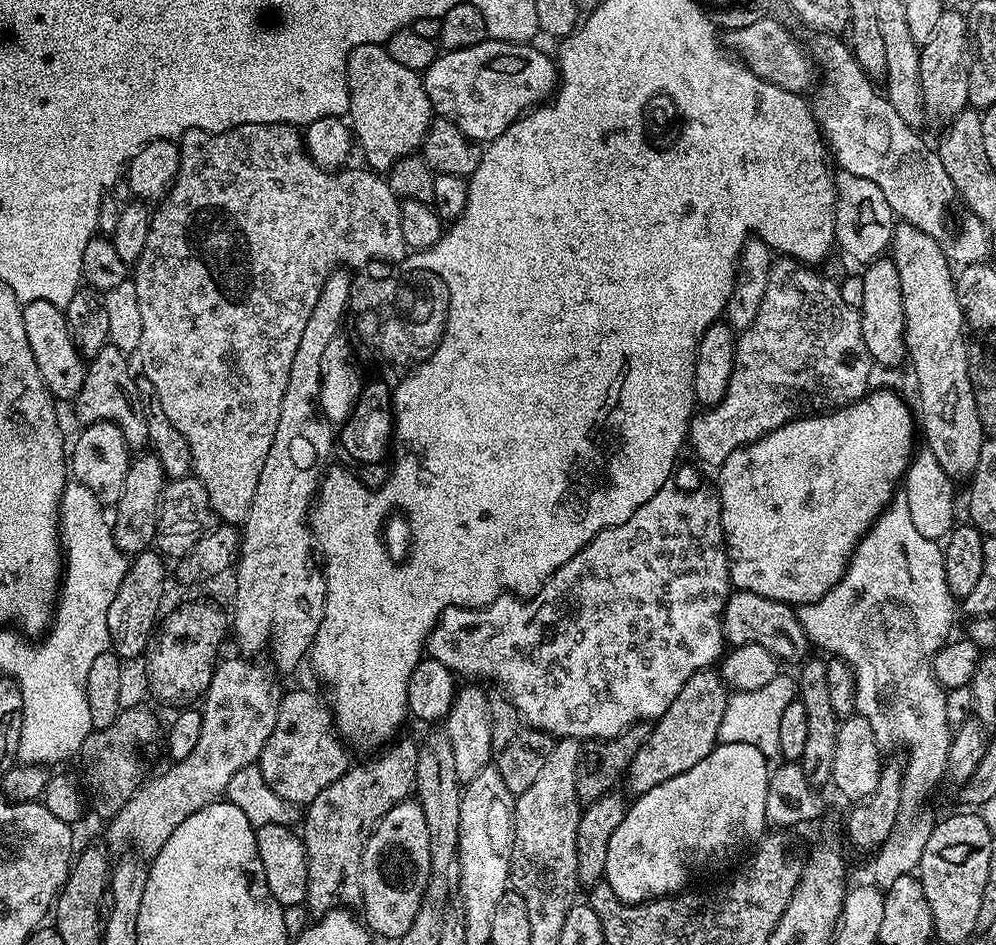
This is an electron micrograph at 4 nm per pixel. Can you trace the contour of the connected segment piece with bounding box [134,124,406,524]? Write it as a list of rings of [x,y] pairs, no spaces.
[[[243,124],[225,132],[203,132],[191,128],[179,137],[180,165],[176,181],[168,189],[167,196],[159,201],[157,212],[151,213],[146,234],[146,246],[134,265],[134,283],[138,290],[138,306],[142,309],[142,342],[138,349],[143,379],[151,382],[156,400],[162,402],[166,418],[186,438],[192,455],[192,472],[202,482],[212,503],[213,513],[221,516],[225,524],[242,524],[250,514],[250,502],[254,502],[254,490],[258,490],[258,474],[262,474],[262,462],[270,454],[270,442],[274,442],[274,430],[278,430],[278,414],[282,414],[282,394],[286,394],[286,378],[290,378],[290,362],[294,362],[294,350],[306,330],[306,318],[318,303],[318,294],[331,272],[341,266],[348,270],[360,270],[371,260],[400,260],[406,255],[402,238],[400,201],[390,190],[387,179],[367,167],[345,166],[339,170],[320,168],[308,155],[304,137],[290,124]]]

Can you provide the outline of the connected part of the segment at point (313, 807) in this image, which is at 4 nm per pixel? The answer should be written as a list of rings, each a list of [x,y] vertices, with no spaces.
[[[399,740],[389,743],[377,760],[349,767],[306,806],[302,839],[308,859],[306,908],[316,912],[312,914],[333,912],[335,908],[352,910],[361,903],[362,854],[368,835],[390,809],[409,799],[416,787],[417,741]]]

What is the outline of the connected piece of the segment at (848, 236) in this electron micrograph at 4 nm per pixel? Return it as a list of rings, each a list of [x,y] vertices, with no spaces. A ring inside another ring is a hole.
[[[840,170],[836,178],[836,244],[845,252],[849,261],[857,260],[860,266],[881,259],[891,249],[892,231],[897,226],[890,210],[890,202],[882,195],[882,190],[870,182],[870,178],[860,178],[858,174]]]

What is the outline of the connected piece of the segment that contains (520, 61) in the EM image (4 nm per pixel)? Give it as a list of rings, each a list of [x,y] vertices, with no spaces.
[[[491,38],[483,40],[480,44],[475,44],[469,48],[459,48],[453,52],[444,50],[436,57],[436,61],[432,63],[423,73],[422,79],[424,81],[424,89],[432,103],[433,113],[437,117],[454,122],[454,126],[458,126],[458,130],[462,130],[462,134],[466,134],[469,140],[473,142],[491,142],[496,140],[502,133],[512,125],[515,120],[520,119],[529,110],[543,105],[555,93],[556,85],[558,83],[558,64],[555,59],[552,60],[544,52],[539,52],[536,46],[532,44],[511,44],[509,40],[493,40]]]

